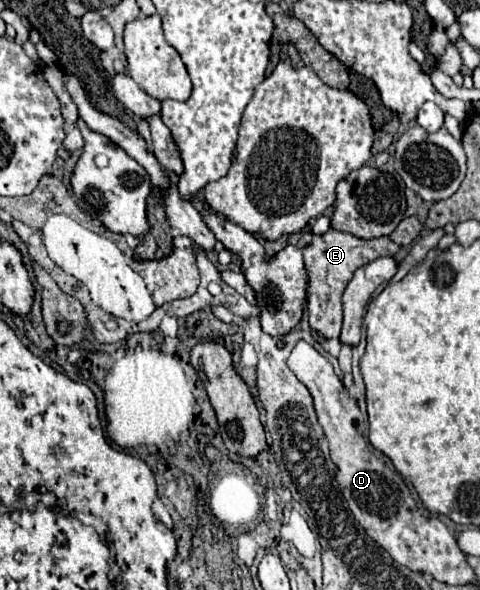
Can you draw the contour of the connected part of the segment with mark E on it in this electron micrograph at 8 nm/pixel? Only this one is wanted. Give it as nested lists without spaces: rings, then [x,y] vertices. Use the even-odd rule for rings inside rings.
[[[327,231],[323,235],[303,233],[297,247],[303,251],[305,267],[309,273],[309,293],[311,293],[311,315],[309,325],[313,331],[323,335],[325,339],[337,339],[341,331],[343,311],[341,311],[341,295],[351,281],[357,267],[367,265],[379,257],[393,257],[399,251],[399,245],[393,243],[389,237],[377,237],[377,239],[359,239],[351,233],[343,231]]]

